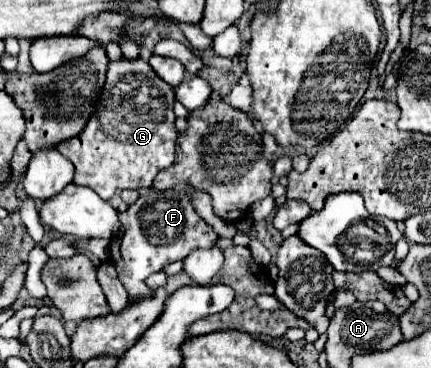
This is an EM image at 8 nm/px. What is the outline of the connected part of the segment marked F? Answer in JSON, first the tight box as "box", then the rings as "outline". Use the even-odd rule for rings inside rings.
{"box":[108,189,218,303],"outline":[[[152,189],[148,195],[138,197],[124,213],[120,213],[120,221],[124,223],[122,233],[110,241],[108,251],[118,279],[130,295],[130,303],[136,303],[140,297],[154,297],[154,289],[146,285],[148,275],[164,269],[172,261],[184,259],[190,249],[196,249],[198,245],[210,245],[210,241],[218,237],[194,209],[188,191]],[[146,223],[150,225],[146,227]]]}

